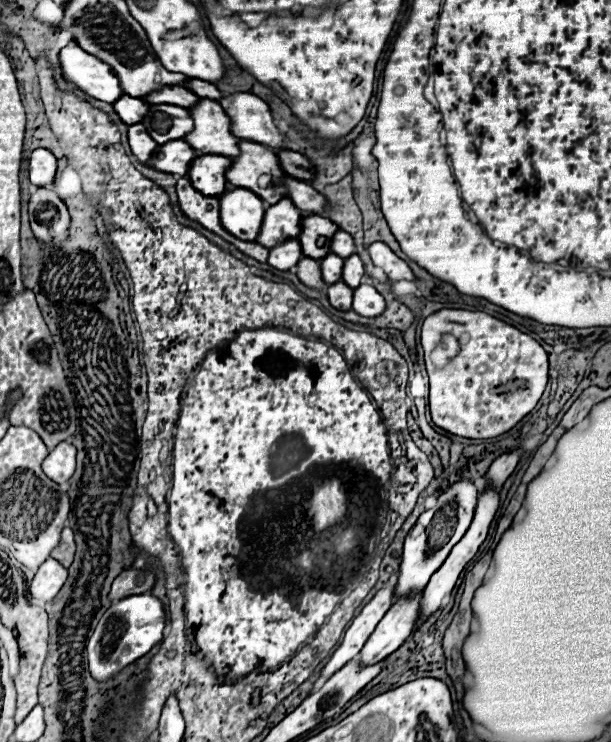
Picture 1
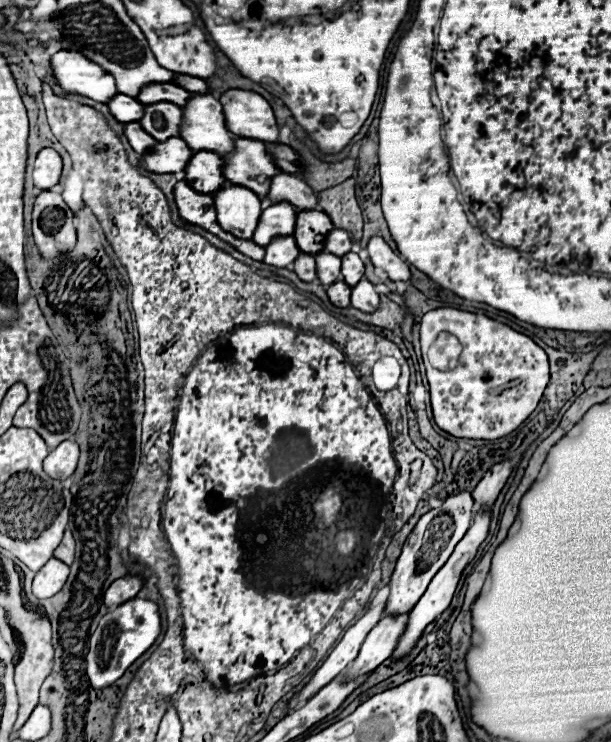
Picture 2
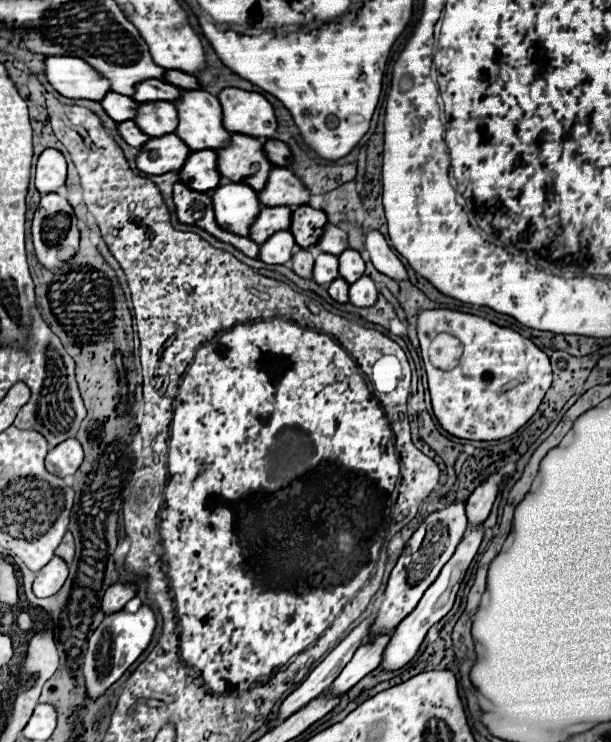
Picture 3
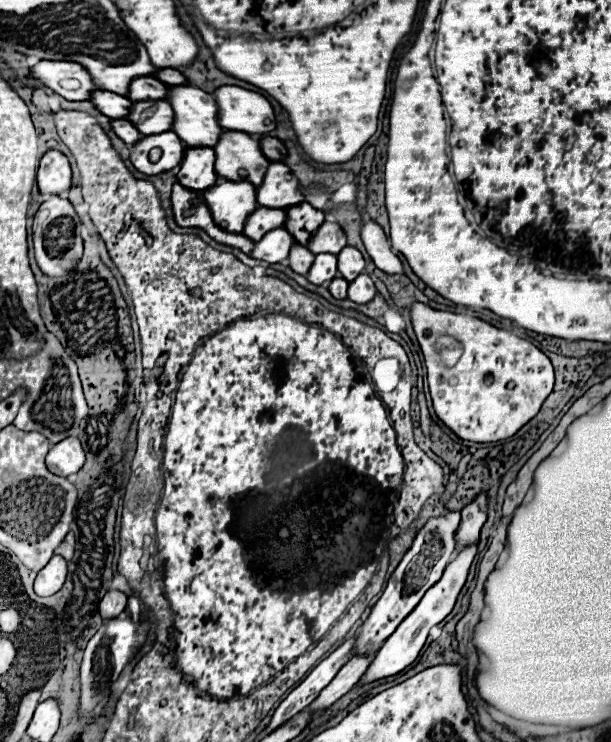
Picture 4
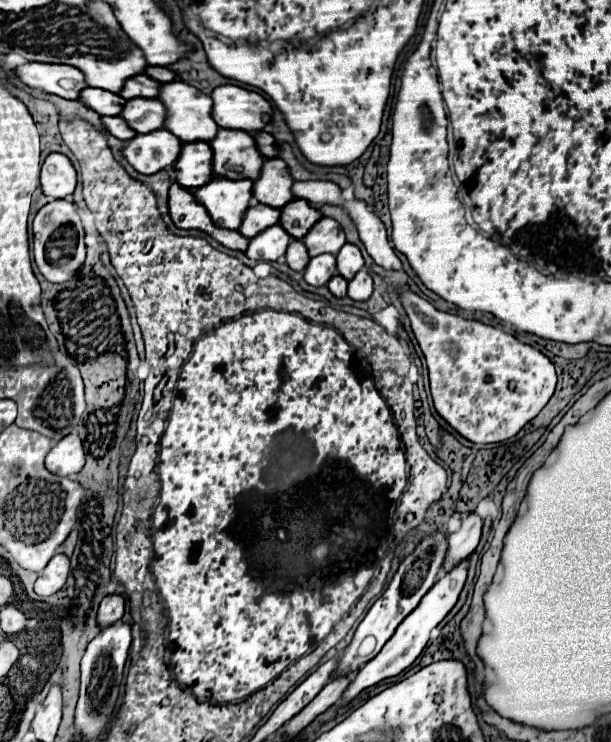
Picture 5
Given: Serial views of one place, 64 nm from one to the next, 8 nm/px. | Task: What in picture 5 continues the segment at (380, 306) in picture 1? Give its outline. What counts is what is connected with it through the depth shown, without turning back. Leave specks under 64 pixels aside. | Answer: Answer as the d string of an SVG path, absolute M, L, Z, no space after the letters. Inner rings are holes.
M360 270L350 282L348 282L348 296L352 300L368 300L372 294L372 278L368 272Z

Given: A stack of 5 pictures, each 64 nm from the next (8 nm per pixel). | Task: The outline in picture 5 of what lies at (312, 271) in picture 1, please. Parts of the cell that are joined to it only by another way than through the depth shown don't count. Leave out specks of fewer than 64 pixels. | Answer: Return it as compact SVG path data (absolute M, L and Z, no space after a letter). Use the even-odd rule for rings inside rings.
M292 240L288 244L288 250L286 250L286 264L296 270L296 272L302 272L306 266L308 266L308 252L306 252L306 246L302 244L302 240Z

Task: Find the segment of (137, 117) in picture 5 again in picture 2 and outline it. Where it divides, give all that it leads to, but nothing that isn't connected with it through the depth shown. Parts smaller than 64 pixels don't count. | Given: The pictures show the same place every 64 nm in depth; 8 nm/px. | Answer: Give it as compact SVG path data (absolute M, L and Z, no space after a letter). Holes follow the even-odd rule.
M170 102L148 104L144 108L144 116L138 122L150 136L154 136L160 142L160 140L180 134L182 108Z

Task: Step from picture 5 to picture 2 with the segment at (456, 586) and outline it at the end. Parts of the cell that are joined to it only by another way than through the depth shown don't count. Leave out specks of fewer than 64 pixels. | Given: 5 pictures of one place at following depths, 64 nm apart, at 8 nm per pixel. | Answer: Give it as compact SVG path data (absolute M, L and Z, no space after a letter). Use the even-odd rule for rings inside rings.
M488 510L488 512L480 512L480 516L474 516L472 526L468 528L466 536L460 540L460 544L456 544L456 550L454 550L452 556L448 558L448 562L444 564L444 568L440 568L440 572L432 578L432 584L428 586L428 590L424 592L424 596L418 600L416 608L412 608L412 612L408 614L406 628L404 628L402 636L400 636L398 644L396 644L396 648L394 648L394 652L392 652L394 662L406 658L406 656L414 650L414 646L416 646L416 642L420 640L424 628L426 628L428 624L432 624L442 612L448 610L448 606L450 606L450 602L452 602L452 598L454 598L454 592L456 592L456 586L458 586L458 582L460 582L460 576L462 576L464 568L472 562L472 558L474 558L476 552L478 552L478 546L484 542L486 534L488 534L488 524L490 524L490 510Z

